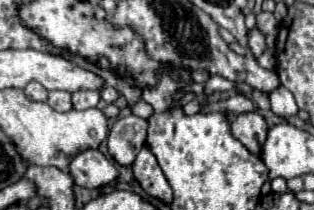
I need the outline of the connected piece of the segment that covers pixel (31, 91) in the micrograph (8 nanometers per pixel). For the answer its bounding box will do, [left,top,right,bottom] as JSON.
[24,81,48,101]

